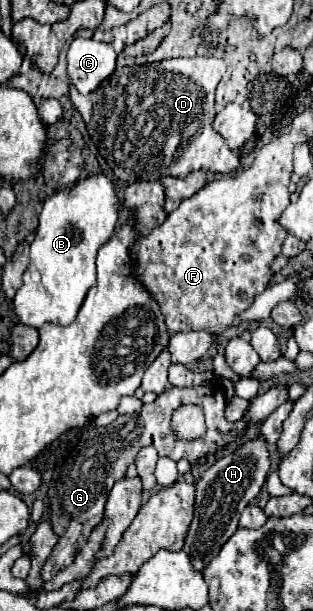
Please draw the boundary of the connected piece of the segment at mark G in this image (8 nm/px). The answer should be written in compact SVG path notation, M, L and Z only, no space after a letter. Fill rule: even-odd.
M200 384L190 388L170 386L152 404L144 404L138 418L136 414L124 414L118 416L110 426L92 428L86 434L82 434L72 454L66 458L62 468L54 472L48 484L50 522L54 532L60 536L60 542L54 546L50 558L46 560L42 568L42 578L50 580L58 570L62 570L74 560L76 552L82 548L82 544L86 544L92 528L104 518L104 506L110 488L114 486L116 480L126 476L126 468L134 462L140 448L154 444L160 456L168 456L172 460L186 458L192 466L204 466L210 460L214 460L216 454L222 452L224 448L238 444L246 434L246 422L226 420L224 410L226 410L226 396L218 386L214 388L210 384ZM184 404L196 404L206 412L208 430L198 440L180 440L170 426L172 412ZM194 460L198 460L198 464L194 464Z

